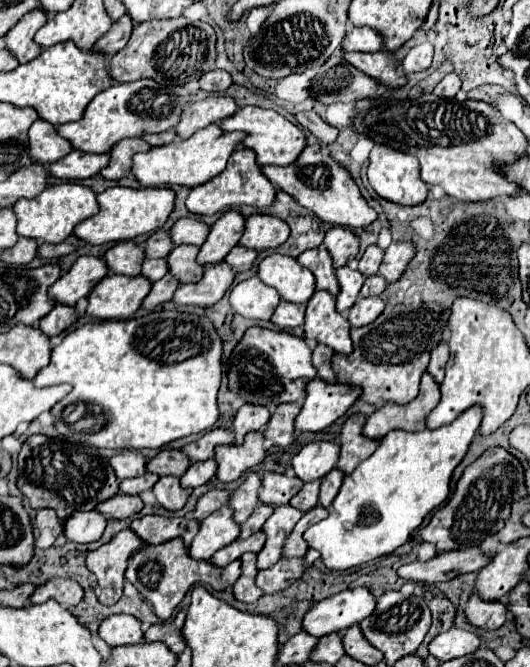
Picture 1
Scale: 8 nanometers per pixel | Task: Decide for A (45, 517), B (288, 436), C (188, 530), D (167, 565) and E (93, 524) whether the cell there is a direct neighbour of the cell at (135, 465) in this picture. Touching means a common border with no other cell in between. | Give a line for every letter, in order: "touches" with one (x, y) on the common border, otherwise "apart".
A: apart
B: apart
C: apart
D: apart
E: apart

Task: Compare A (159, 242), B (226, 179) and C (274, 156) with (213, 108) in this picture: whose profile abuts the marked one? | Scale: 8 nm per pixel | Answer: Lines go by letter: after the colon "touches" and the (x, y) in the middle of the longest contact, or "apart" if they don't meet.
A: apart
B: apart
C: touches (229, 115)

